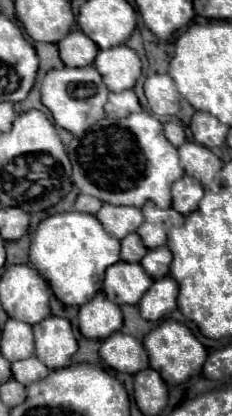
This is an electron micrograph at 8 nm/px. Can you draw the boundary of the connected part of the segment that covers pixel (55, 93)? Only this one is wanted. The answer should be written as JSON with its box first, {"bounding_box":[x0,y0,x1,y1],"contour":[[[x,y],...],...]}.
{"bounding_box":[42,65,108,135],"contour":[[[92,65],[76,69],[52,69],[42,81],[42,103],[50,109],[56,125],[70,131],[72,135],[82,135],[94,123],[104,119],[104,105],[108,101],[108,95],[108,87],[104,85],[100,73]]]}

